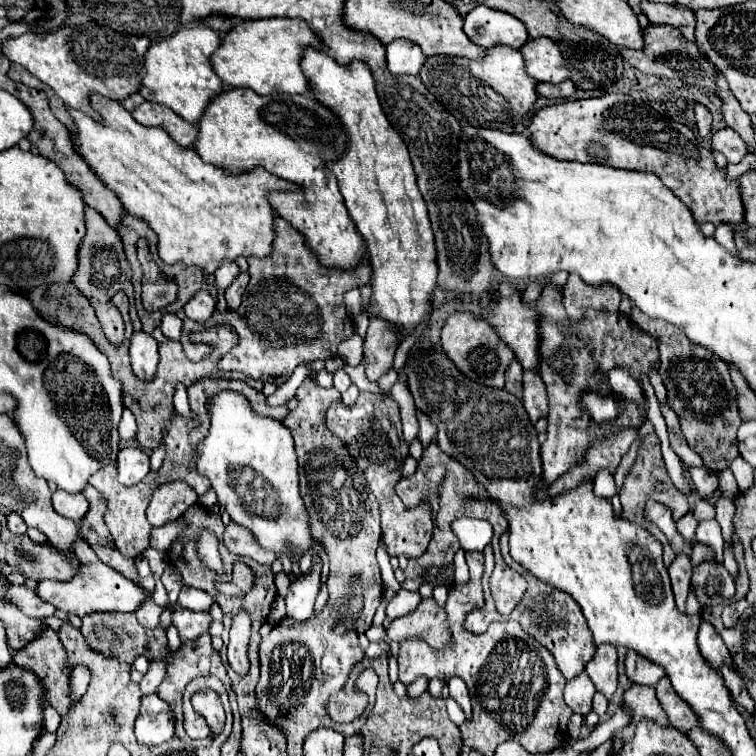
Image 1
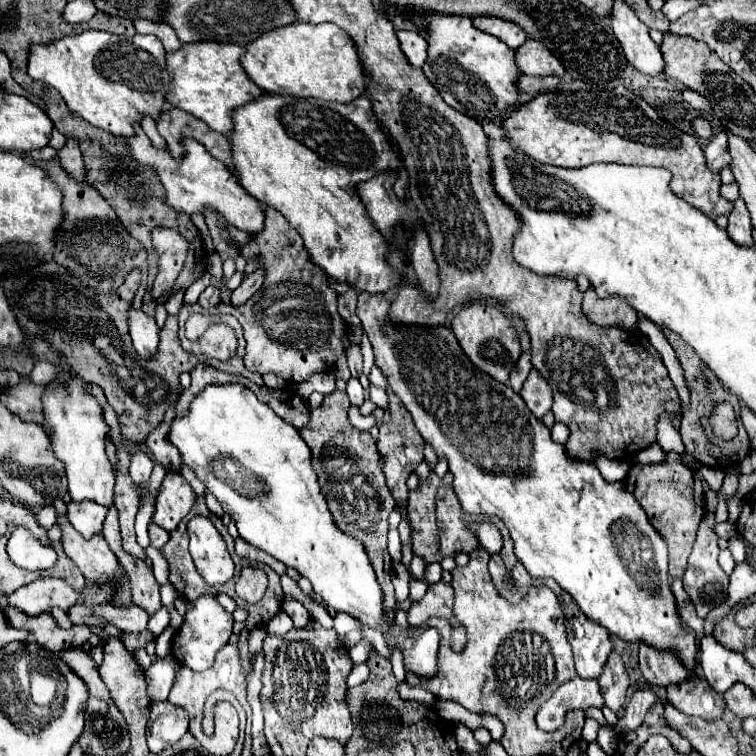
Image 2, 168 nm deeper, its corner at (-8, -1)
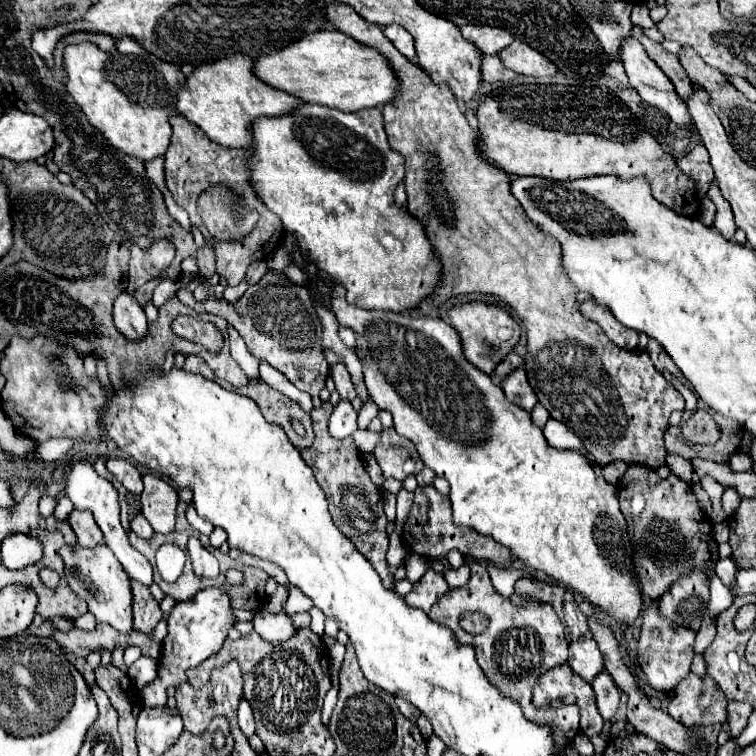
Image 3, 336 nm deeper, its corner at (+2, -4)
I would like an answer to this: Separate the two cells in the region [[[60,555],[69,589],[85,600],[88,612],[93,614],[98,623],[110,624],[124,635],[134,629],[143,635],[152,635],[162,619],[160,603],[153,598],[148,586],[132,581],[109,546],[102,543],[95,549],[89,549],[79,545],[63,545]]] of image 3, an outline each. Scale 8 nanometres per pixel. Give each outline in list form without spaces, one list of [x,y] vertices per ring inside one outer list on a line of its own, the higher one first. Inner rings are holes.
[[[105,543],[95,549],[82,546],[62,546],[60,555],[64,561],[64,576],[69,589],[85,600],[88,612],[93,614],[98,623],[110,624],[115,630],[128,635],[133,628],[131,591],[132,578]]]
[[[132,581],[131,591],[133,593],[133,628],[143,635],[152,635],[162,619],[160,603],[153,598],[148,586],[143,586],[139,582]]]

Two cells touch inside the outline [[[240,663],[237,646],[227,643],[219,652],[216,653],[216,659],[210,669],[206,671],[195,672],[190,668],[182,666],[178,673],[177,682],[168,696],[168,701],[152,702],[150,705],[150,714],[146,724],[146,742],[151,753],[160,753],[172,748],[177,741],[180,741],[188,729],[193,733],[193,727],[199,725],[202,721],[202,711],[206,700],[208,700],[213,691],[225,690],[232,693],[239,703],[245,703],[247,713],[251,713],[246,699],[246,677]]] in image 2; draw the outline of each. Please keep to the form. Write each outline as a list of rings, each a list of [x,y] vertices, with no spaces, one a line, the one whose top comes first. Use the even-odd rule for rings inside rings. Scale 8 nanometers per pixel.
[[[227,643],[222,649],[219,649],[218,653],[216,653],[216,659],[210,669],[206,669],[206,671],[202,672],[195,672],[190,668],[182,666],[180,673],[178,673],[177,682],[173,684],[173,688],[169,693],[168,700],[170,703],[173,703],[173,705],[182,707],[183,710],[189,714],[190,723],[188,729],[191,729],[191,733],[193,733],[193,727],[197,727],[199,721],[202,721],[202,711],[206,700],[210,698],[211,693],[216,691],[216,689],[232,693],[232,695],[239,699],[239,703],[245,703],[247,713],[251,713],[251,709],[249,709],[249,705],[247,705],[248,701],[246,699],[247,682],[245,680],[245,674],[240,663],[237,646]]]
[[[168,701],[152,702],[146,724],[146,742],[151,753],[172,748],[188,733],[189,714]]]

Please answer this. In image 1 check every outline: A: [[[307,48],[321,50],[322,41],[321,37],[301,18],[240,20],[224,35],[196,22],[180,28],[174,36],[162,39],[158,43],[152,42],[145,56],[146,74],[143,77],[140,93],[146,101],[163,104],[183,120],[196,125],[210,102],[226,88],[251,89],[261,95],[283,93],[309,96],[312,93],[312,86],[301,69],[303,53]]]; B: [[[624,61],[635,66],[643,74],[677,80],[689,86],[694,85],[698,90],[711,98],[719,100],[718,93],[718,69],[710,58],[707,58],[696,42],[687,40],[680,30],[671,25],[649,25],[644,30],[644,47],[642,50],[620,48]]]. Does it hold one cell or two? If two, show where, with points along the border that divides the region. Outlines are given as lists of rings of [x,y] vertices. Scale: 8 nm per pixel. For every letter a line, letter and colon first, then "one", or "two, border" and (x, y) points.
A: two, border (222, 35), (220, 44), (210, 56), (210, 63), (213, 71), (227, 87)
B: one

